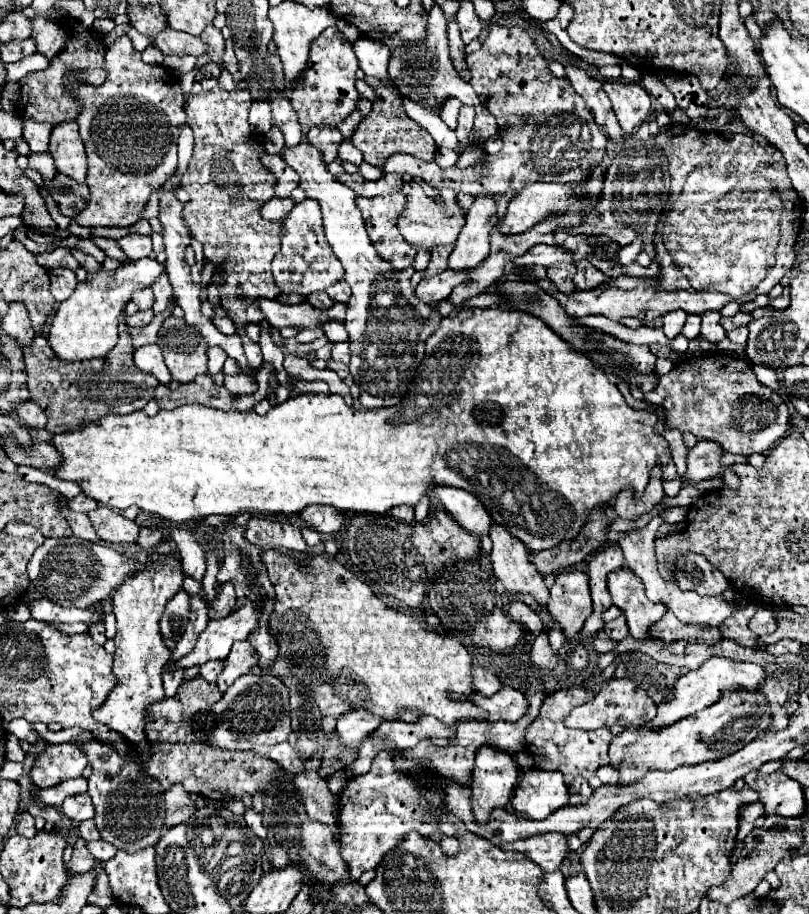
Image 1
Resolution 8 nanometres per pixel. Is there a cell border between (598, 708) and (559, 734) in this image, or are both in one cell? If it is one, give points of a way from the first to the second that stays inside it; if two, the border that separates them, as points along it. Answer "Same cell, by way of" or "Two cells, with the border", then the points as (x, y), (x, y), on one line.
Two cells, with the border (595, 695), (593, 700), (572, 708), (572, 711), (565, 717), (565, 725), (569, 729), (589, 731), (603, 727), (610, 729)

